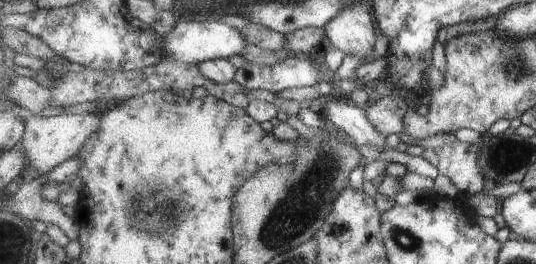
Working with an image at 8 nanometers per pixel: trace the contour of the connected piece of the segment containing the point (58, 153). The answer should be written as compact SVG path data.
M30 112L27 114L26 122L26 134L19 147L30 159L30 168L41 176L46 176L63 162L77 156L100 130L100 116L94 112L79 112L79 114L65 112L48 118Z

